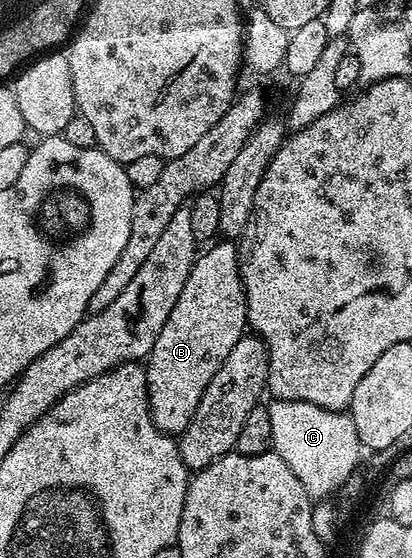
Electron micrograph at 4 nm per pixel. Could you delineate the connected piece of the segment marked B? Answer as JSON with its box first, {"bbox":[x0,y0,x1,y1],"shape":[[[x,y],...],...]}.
{"bbox":[146,239,248,435],"shape":[[[220,239],[205,249],[194,261],[182,293],[146,358],[152,418],[169,435],[182,434],[194,419],[210,379],[248,329],[248,300],[240,278],[237,246],[231,240]]]}

